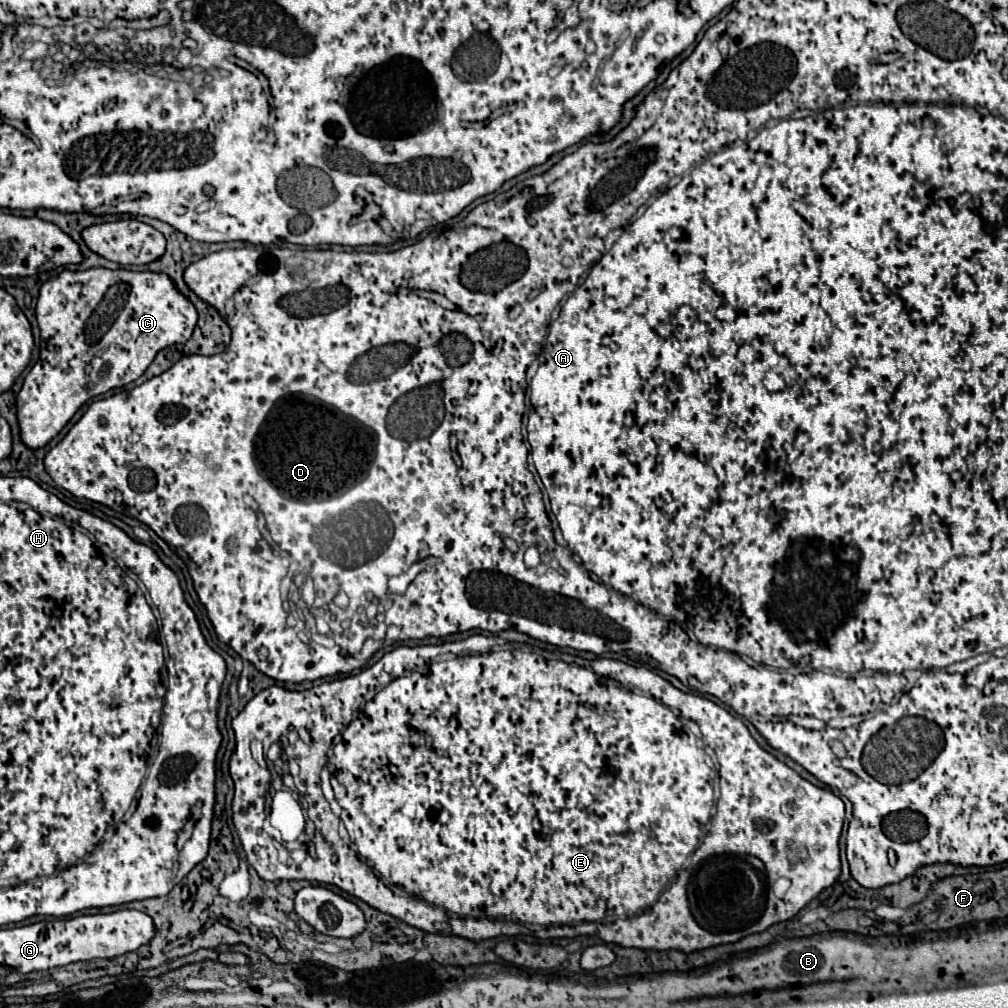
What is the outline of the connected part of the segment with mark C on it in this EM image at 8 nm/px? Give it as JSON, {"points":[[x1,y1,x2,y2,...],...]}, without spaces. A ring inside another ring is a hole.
{"points":[[97,267,97,269,85,269,85,271,61,271,57,277,53,279,47,279,41,289,39,289,39,297,37,297,37,309,35,309,35,315,37,315,37,323,39,323,39,329,41,329,41,355,39,355,39,361,33,365,33,369,25,375,25,381,23,381,23,387,21,391,17,393,17,421,19,421,19,429,21,429,21,441,23,445,27,445,29,449,41,449,45,447,67,423,69,419,73,417,73,413,89,399,97,397,97,395,103,395,107,393,109,389,115,389,115,387,125,387,129,383,133,383,137,377,141,377,145,373,145,369,151,365,151,361,155,359,155,355,169,347,169,345,175,345,175,343,185,343,191,335,193,335,193,329,197,325,197,309,193,307,193,303,177,289,177,285,171,281,169,275,165,273,153,273,153,271,127,271,127,269,117,269,117,271,111,271,111,269,105,269,105,267]]}

